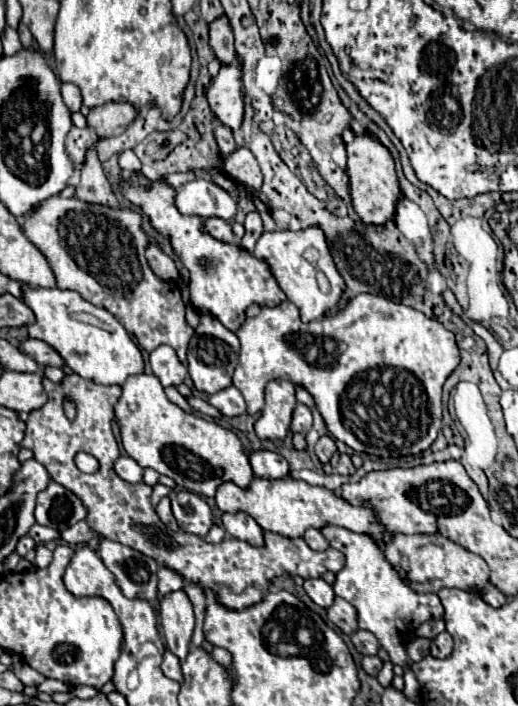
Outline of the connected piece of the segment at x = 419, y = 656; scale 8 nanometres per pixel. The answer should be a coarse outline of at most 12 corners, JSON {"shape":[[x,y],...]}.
{"shape":[[415,638],[407,644],[409,662],[429,656],[431,642]]}

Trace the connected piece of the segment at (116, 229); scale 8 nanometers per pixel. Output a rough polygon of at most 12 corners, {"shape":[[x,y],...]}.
{"shape":[[53,196],[25,220],[57,286],[185,364],[193,328],[131,208]]}

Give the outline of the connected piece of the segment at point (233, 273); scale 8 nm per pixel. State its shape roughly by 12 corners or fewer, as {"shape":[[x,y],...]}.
{"shape":[[133,174],[131,204],[171,238],[193,308],[237,332],[285,300],[263,260],[201,232],[173,188]]}

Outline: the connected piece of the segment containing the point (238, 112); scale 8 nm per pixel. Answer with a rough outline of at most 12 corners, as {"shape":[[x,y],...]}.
{"shape":[[239,64],[223,66],[207,100],[233,132],[243,120]]}

